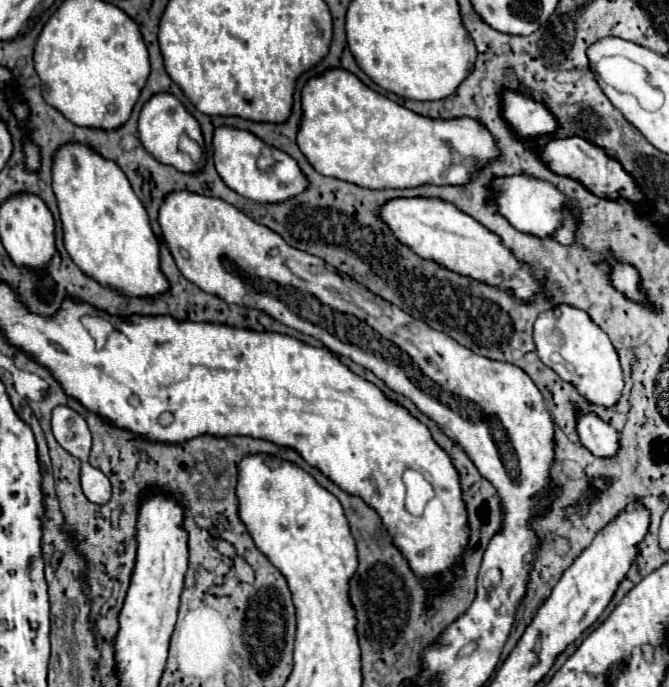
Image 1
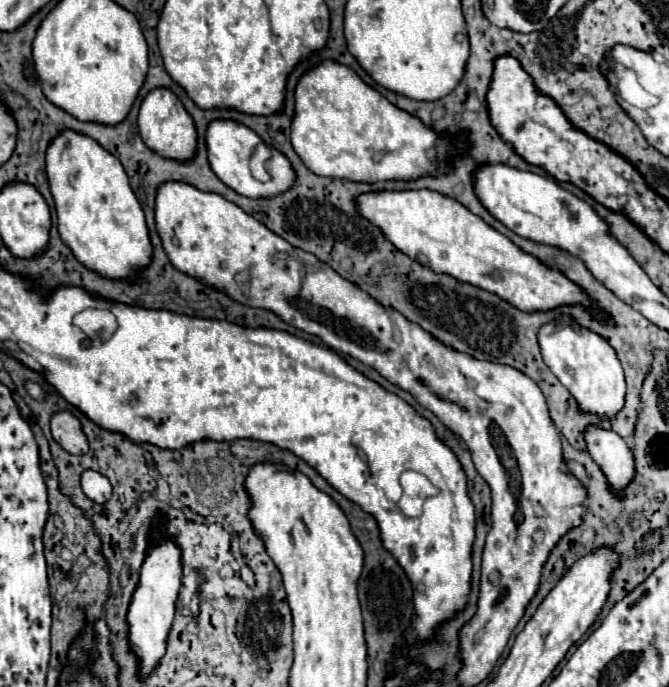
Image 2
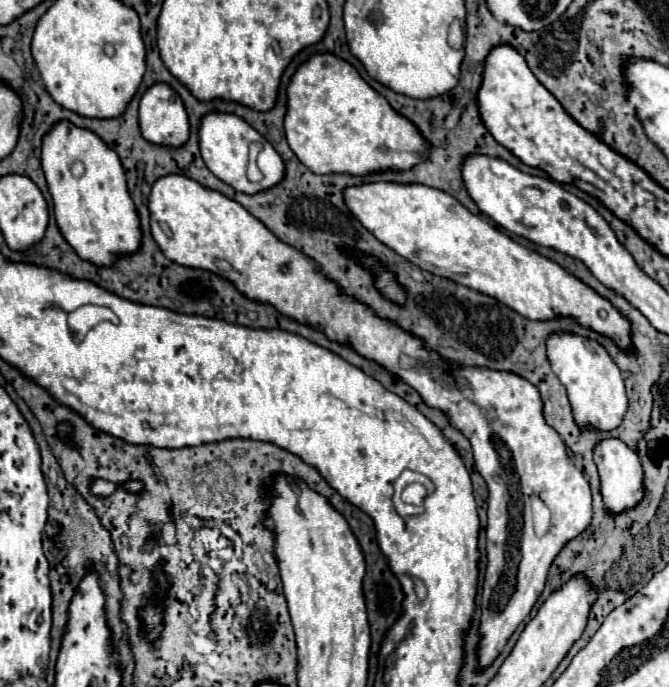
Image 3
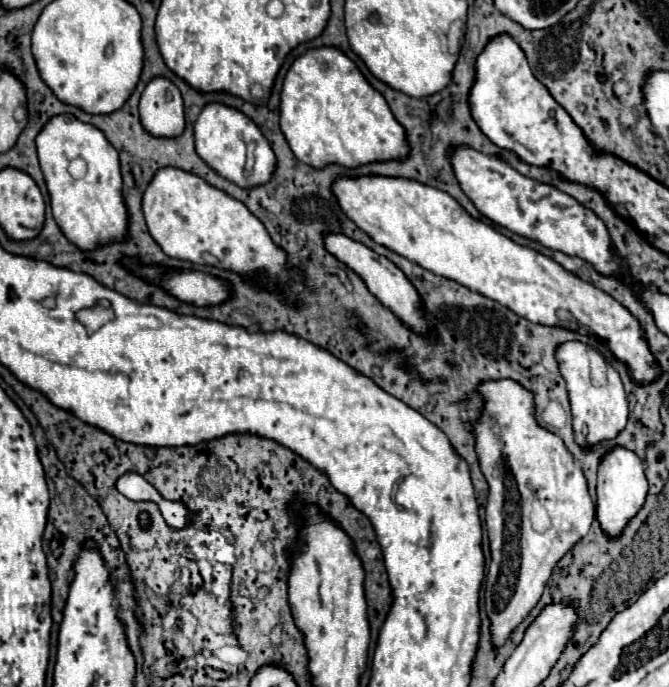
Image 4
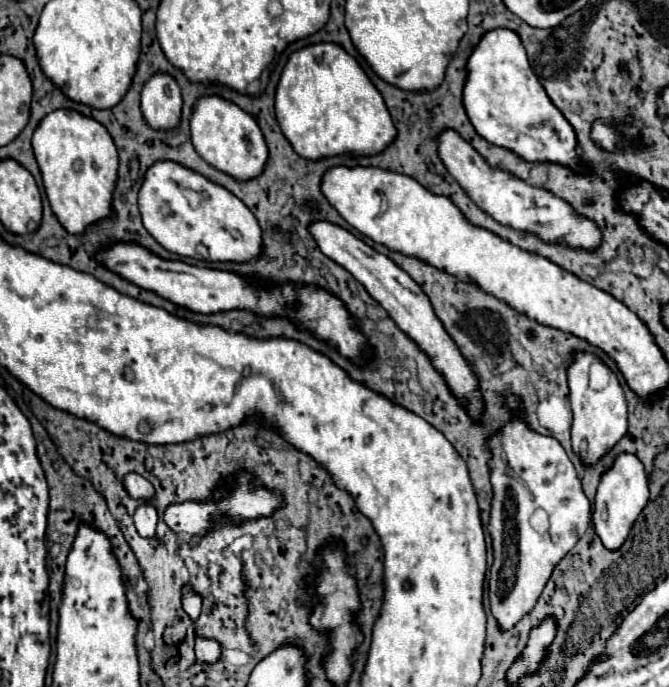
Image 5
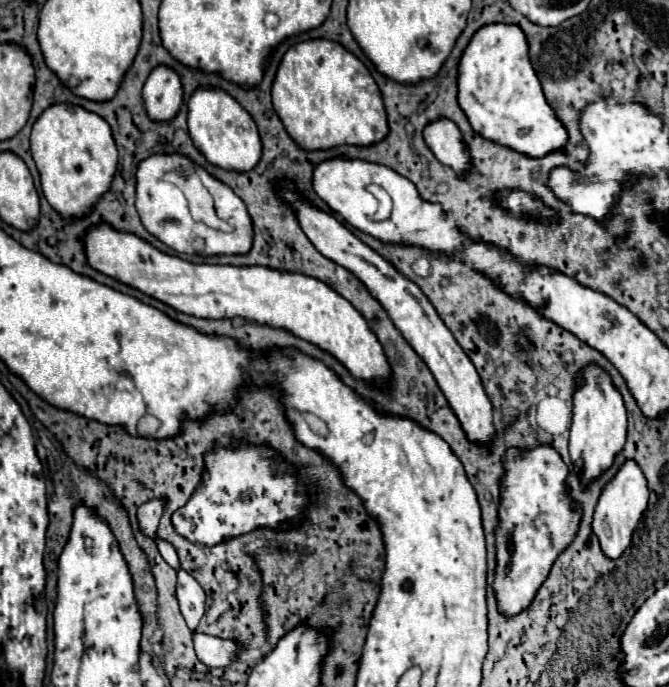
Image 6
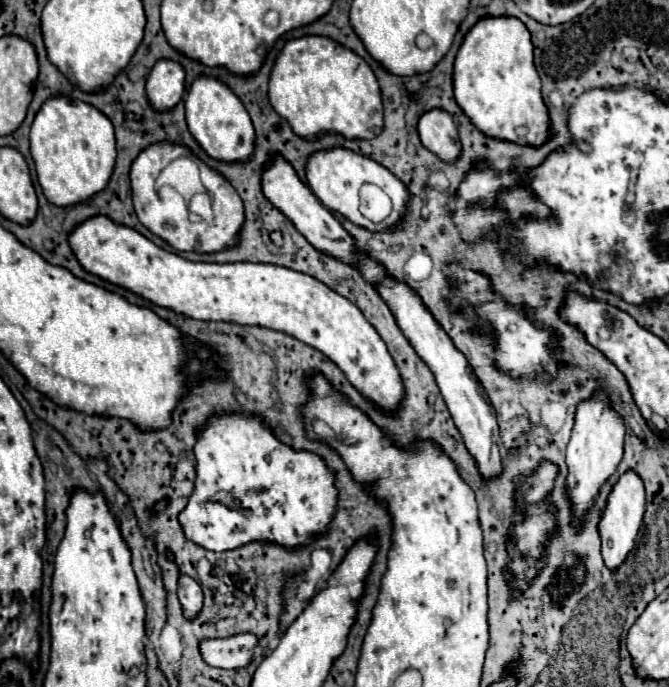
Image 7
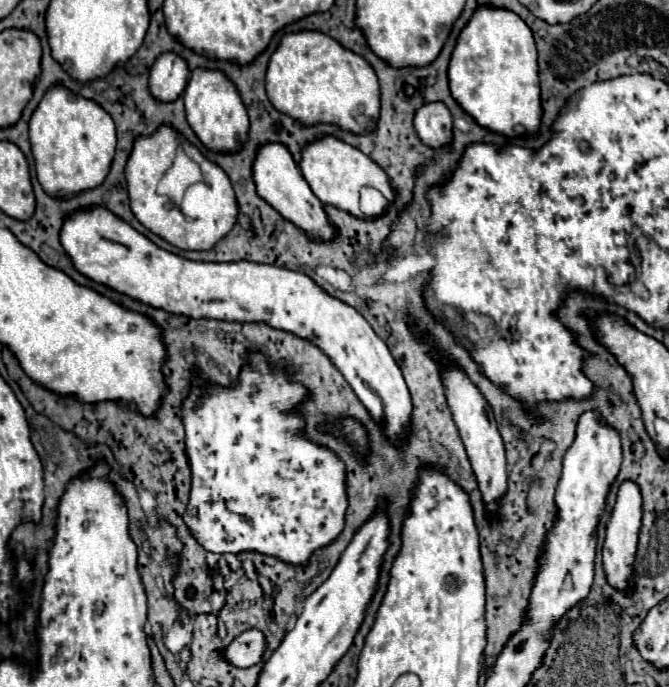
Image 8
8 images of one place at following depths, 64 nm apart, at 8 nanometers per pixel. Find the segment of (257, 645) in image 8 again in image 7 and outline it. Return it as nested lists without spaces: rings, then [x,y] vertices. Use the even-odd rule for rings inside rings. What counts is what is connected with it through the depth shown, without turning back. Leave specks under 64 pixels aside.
[[[236,634],[228,638],[200,640],[202,660],[216,668],[244,668],[252,660],[258,638],[254,634]]]

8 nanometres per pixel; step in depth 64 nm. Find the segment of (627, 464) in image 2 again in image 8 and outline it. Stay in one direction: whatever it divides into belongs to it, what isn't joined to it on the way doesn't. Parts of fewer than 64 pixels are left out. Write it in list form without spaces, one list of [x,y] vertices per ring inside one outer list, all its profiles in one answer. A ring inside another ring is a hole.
[[[624,480],[618,488],[616,494],[616,504],[610,512],[608,524],[606,524],[606,540],[602,546],[602,556],[604,556],[604,570],[608,574],[608,582],[616,586],[618,590],[628,588],[630,580],[628,574],[632,574],[632,564],[634,564],[634,554],[638,546],[638,530],[640,530],[640,520],[642,520],[642,494],[636,482]]]

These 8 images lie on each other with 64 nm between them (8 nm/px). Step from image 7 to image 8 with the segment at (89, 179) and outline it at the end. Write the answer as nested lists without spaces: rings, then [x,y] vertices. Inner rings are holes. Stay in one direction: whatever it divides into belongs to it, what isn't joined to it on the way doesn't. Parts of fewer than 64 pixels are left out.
[[[52,86],[30,118],[30,144],[44,192],[68,200],[106,180],[116,150],[116,128],[110,114],[96,102],[80,98],[64,86]]]

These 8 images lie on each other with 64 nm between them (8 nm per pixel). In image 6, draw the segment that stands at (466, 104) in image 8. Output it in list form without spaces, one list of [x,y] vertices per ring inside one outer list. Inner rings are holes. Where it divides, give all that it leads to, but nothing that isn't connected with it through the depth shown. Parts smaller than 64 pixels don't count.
[[[484,26],[462,54],[458,74],[458,102],[474,132],[508,146],[528,158],[542,158],[568,144],[568,130],[542,94],[540,80],[528,58],[528,42],[518,26]]]

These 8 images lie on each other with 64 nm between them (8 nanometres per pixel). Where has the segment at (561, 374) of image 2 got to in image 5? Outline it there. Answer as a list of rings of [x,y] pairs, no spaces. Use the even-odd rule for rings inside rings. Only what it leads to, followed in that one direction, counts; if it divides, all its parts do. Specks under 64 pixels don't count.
[[[572,352],[570,358],[572,358],[572,362],[566,372],[568,372],[570,404],[572,404],[572,414],[574,414],[572,448],[586,464],[594,464],[604,452],[608,452],[626,434],[628,406],[626,406],[622,386],[620,386],[614,372],[610,374],[610,384],[606,388],[592,390],[588,386],[588,370],[590,370],[594,356],[588,352]]]

